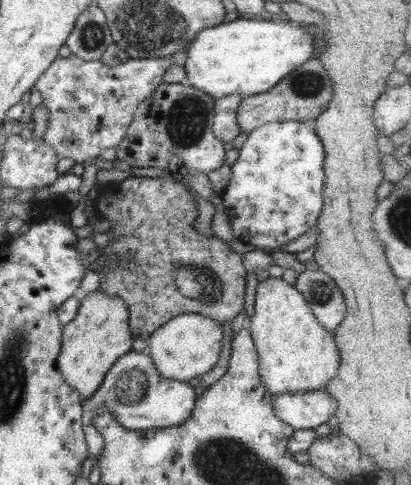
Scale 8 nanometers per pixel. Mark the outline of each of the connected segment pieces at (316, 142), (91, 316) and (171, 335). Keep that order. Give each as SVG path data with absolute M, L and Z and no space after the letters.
M278 121L259 126L258 128L250 131L250 133L248 133L248 138L246 138L246 141L244 142L244 145L242 145L242 148L239 150L237 161L233 166L231 166L232 174L230 177L230 184L228 184L228 188L225 188L221 194L224 204L224 212L226 212L226 216L228 216L228 222L230 225L232 225L234 237L246 245L254 246L256 251L271 250L272 252L275 252L281 251L282 246L292 242L293 240L296 240L298 237L306 234L308 229L316 226L324 204L325 158L326 154L322 141L320 138L318 138L312 123Z
M94 290L91 294L80 296L80 307L77 318L66 326L63 326L61 350L56 365L62 374L62 380L66 381L72 389L80 393L82 400L89 399L98 391L98 387L104 381L104 377L110 368L126 353L132 351L134 338L130 334L130 313L126 302L118 296L109 296L102 290Z
M180 314L171 318L146 341L147 350L157 372L164 378L187 382L206 374L217 364L222 350L222 326L202 314Z

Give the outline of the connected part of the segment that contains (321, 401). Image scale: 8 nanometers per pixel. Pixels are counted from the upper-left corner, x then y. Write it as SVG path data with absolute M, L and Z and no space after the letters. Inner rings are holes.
M323 390L274 394L274 413L295 430L313 430L326 424L337 411L333 396Z

